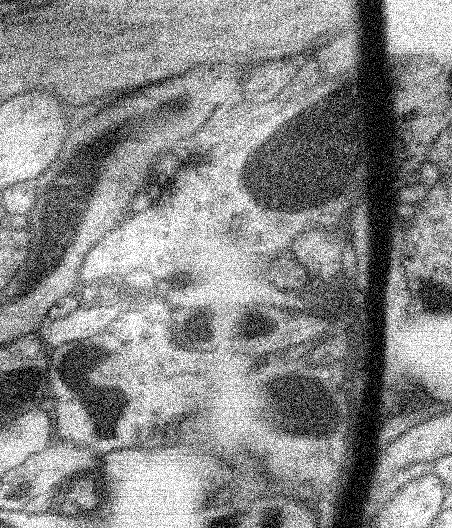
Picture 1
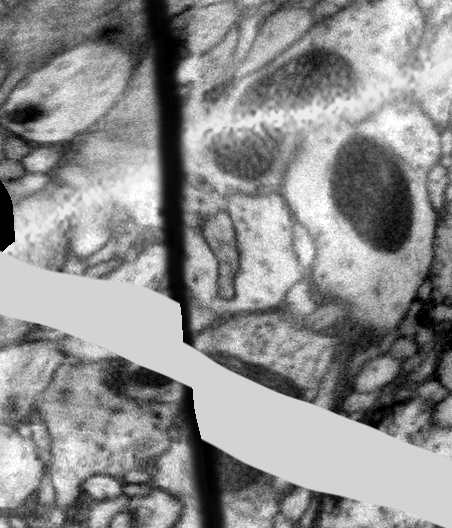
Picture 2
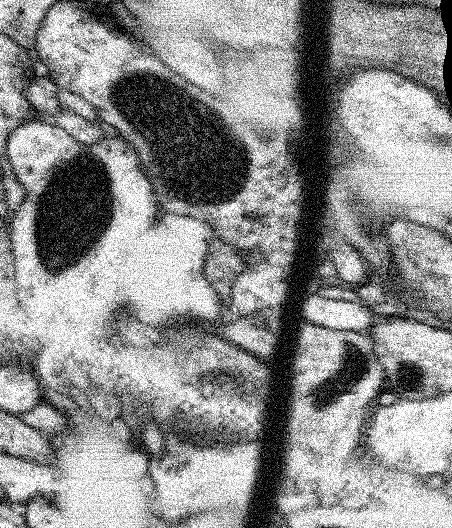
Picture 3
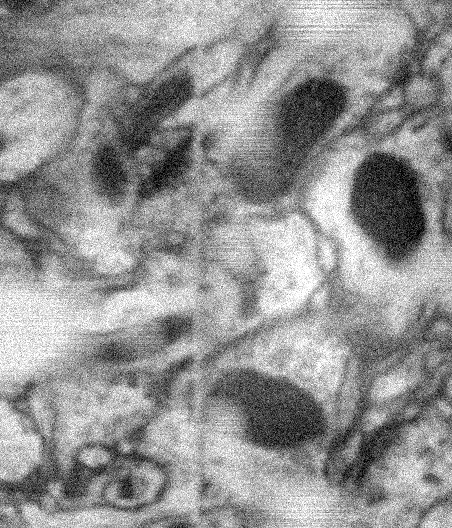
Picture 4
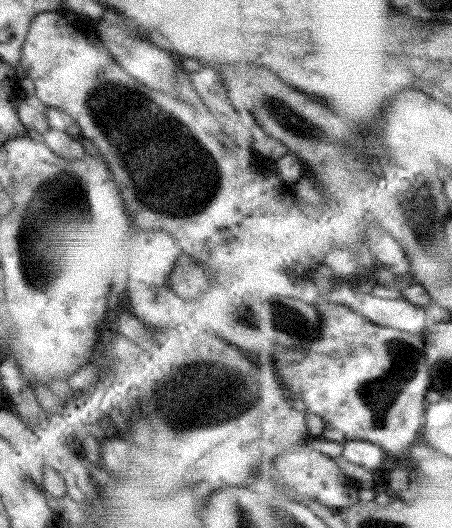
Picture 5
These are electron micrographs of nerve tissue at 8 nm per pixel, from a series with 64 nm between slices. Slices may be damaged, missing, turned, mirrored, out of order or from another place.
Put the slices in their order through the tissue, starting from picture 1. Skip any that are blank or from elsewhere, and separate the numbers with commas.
1, 5, 3, 2, 4

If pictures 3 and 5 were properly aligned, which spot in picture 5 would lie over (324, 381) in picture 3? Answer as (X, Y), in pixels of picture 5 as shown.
(379, 381)

